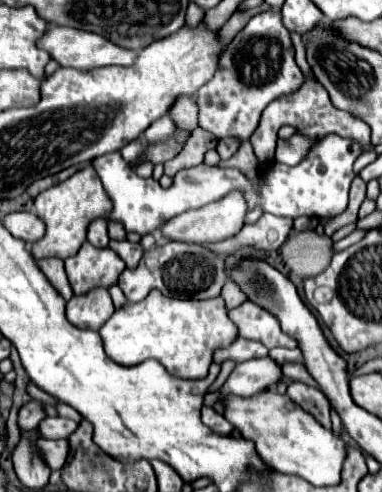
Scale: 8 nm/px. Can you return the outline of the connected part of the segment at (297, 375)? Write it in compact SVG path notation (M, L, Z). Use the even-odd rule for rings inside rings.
M285 363L283 365L283 375L289 375L291 381L303 381L303 383L319 389L315 380L309 377L307 369L303 367L303 363Z

